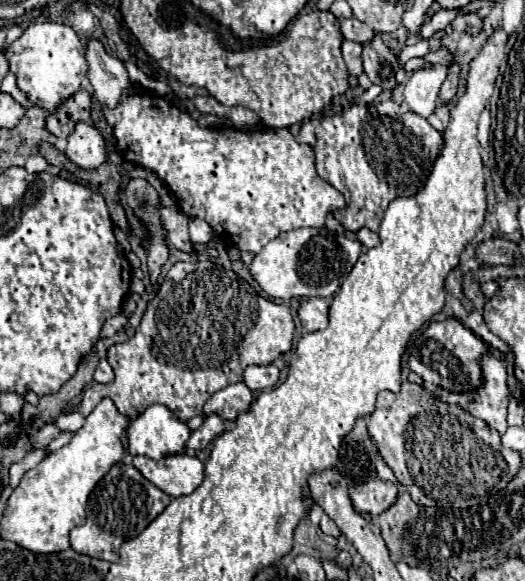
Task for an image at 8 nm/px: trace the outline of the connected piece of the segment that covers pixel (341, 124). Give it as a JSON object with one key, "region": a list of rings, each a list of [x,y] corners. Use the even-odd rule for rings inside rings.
{"region":[[[392,99],[378,105],[352,105],[344,113],[306,121],[296,139],[314,147],[318,175],[344,195],[346,209],[336,211],[334,217],[354,233],[362,227],[378,231],[390,201],[416,195],[430,177],[440,145],[444,145],[442,133],[424,117],[412,111],[402,113]],[[376,181],[386,189],[376,189]]]}

